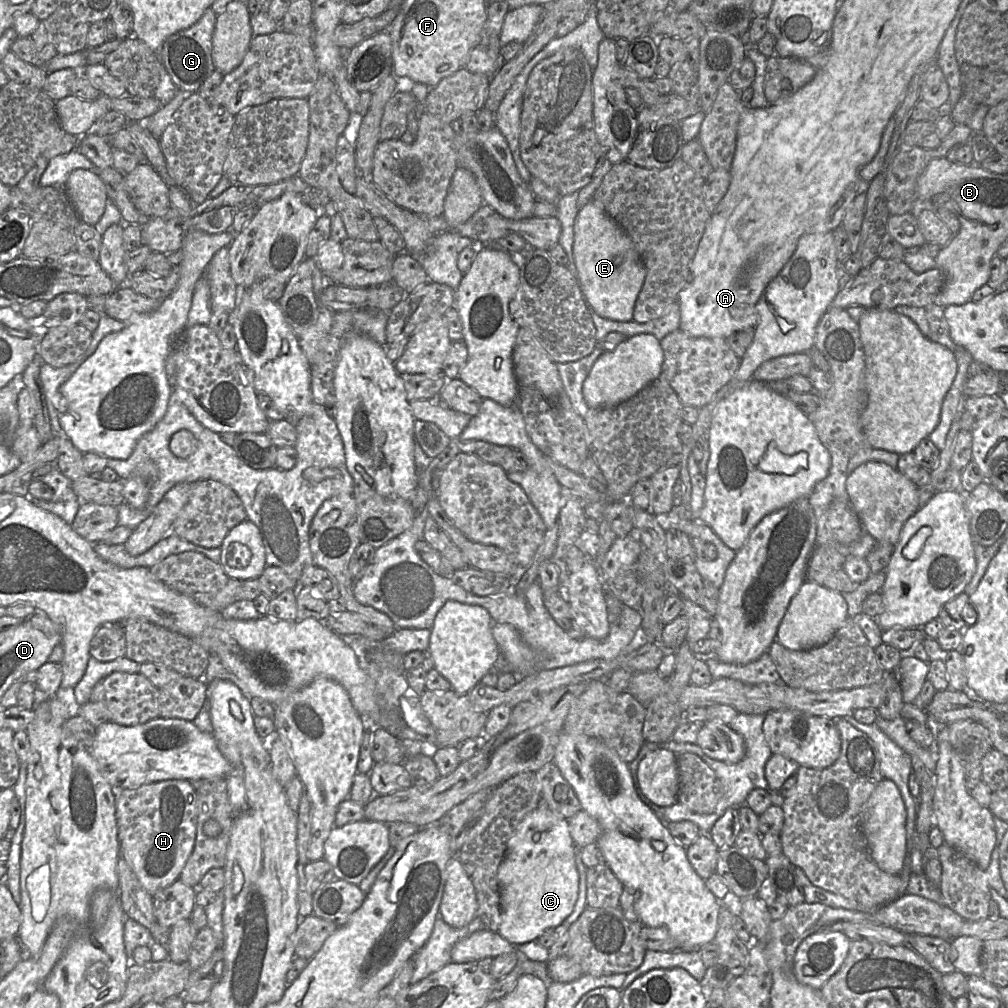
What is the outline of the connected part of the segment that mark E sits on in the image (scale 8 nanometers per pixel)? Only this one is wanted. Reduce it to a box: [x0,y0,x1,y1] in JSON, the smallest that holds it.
[572,199,646,321]

